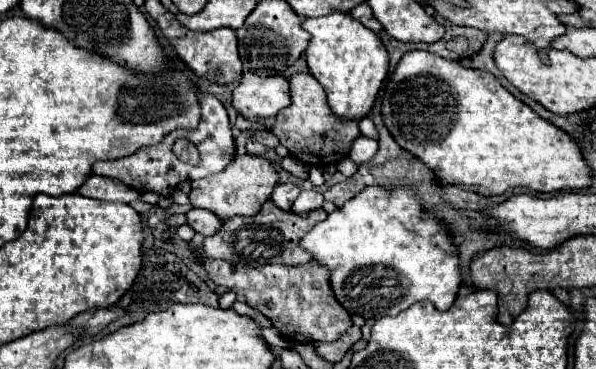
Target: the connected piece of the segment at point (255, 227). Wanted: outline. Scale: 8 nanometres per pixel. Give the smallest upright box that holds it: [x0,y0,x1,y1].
[203,200,313,268]

